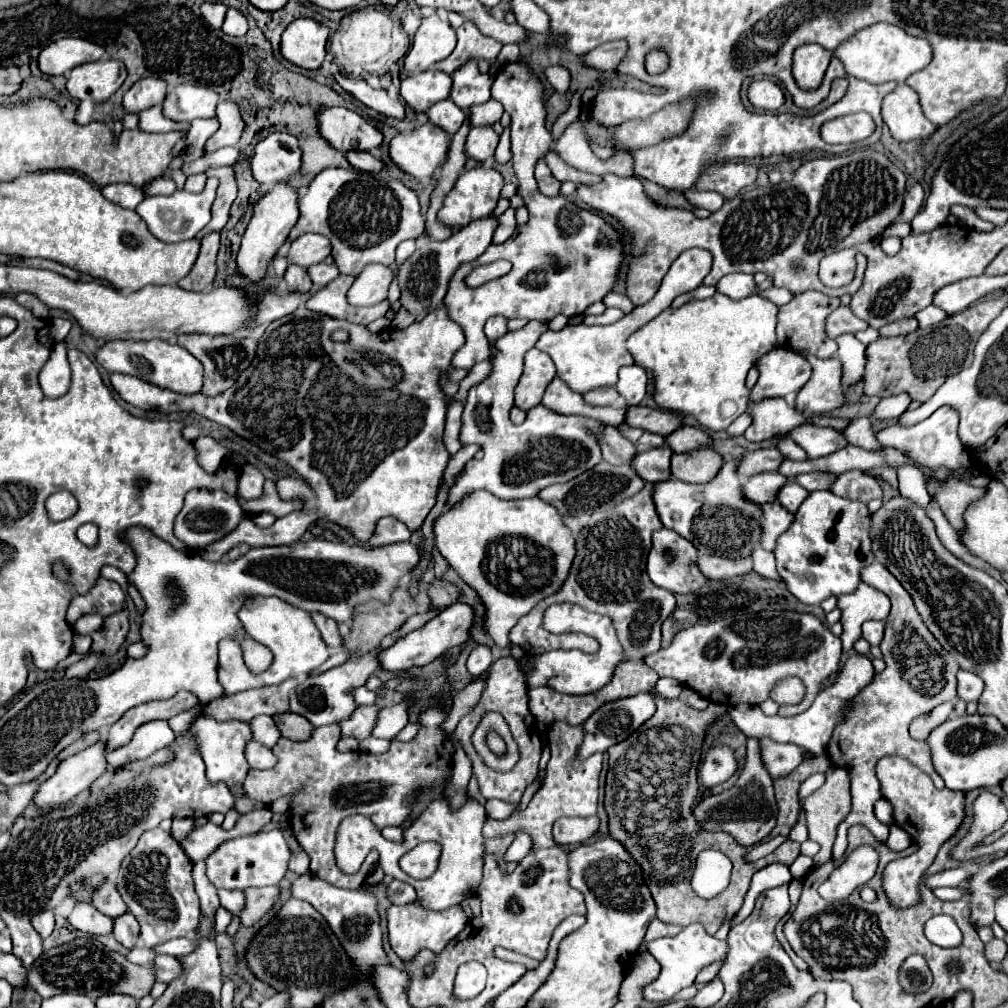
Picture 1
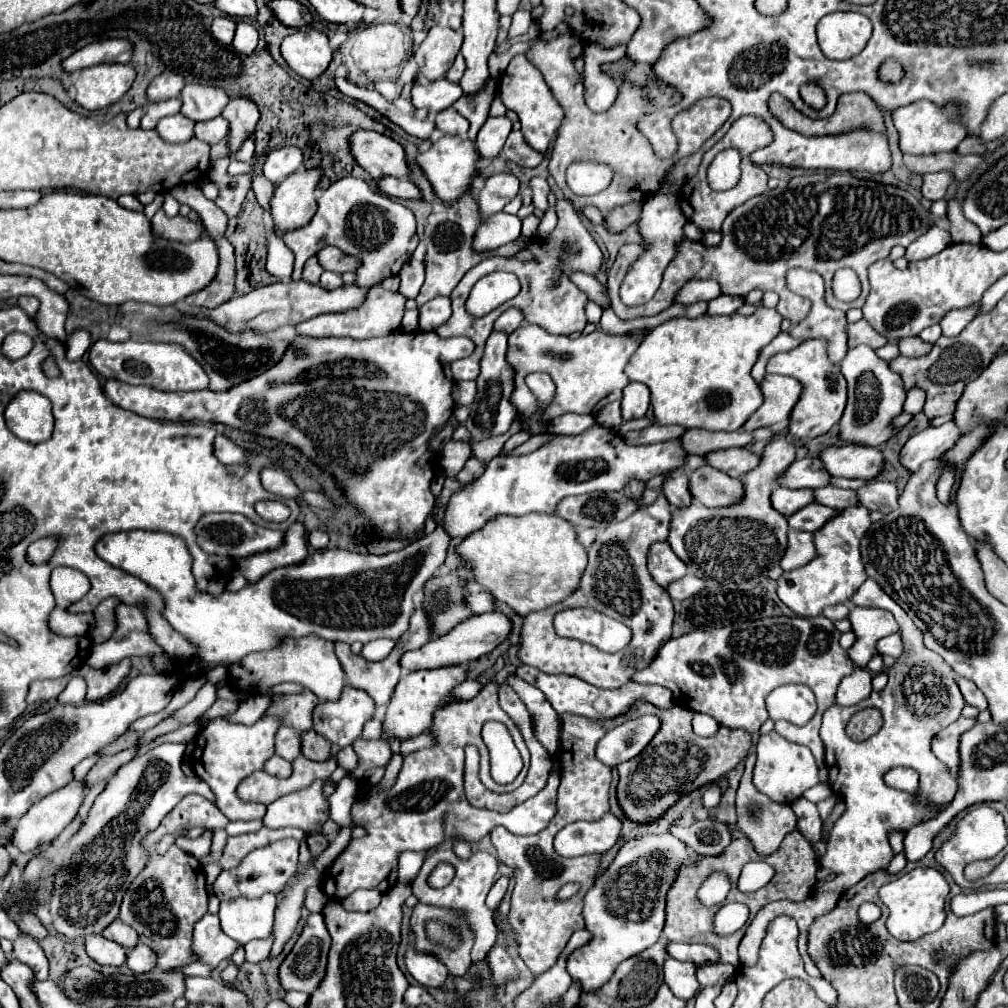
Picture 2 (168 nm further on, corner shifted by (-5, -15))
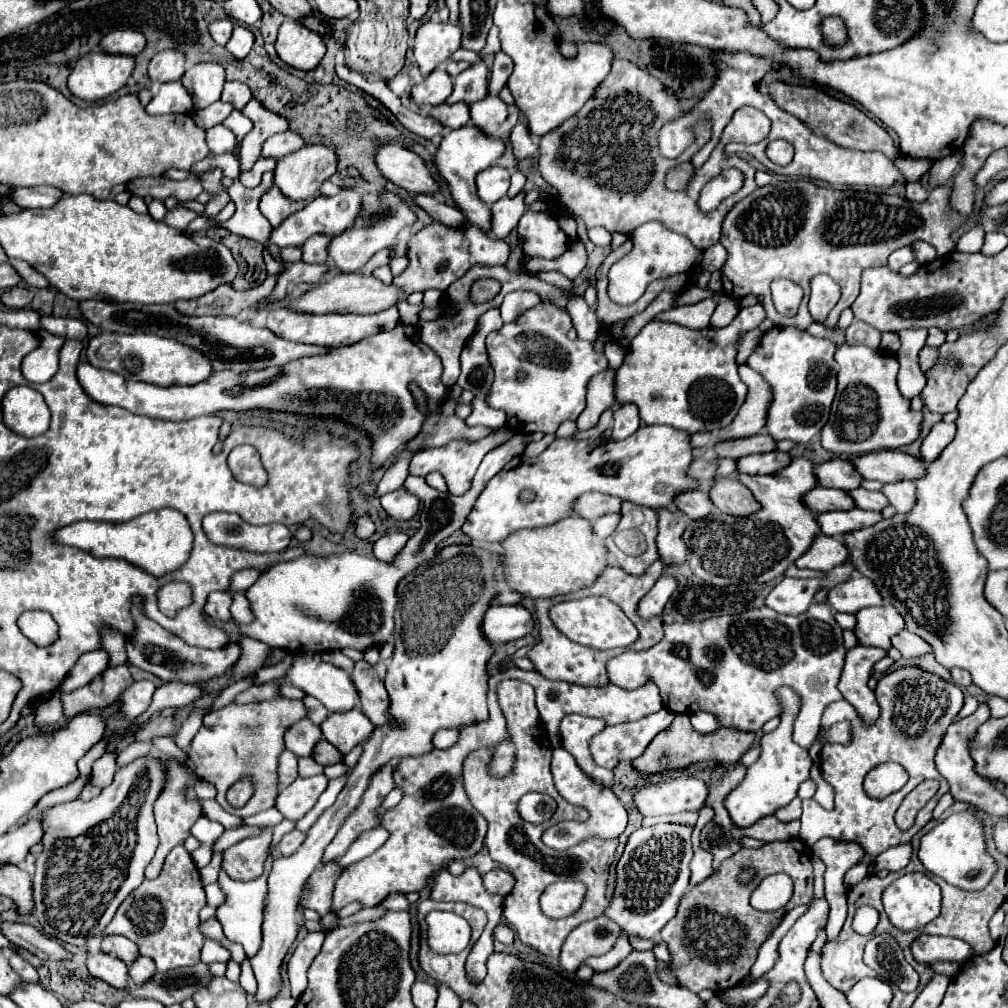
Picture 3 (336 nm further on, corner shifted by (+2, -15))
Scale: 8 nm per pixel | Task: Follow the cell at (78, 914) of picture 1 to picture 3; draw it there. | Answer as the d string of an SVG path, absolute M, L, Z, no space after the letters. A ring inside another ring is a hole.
M107 953L87 955L87 969L93 977L103 979L105 983L109 983L117 989L125 989L129 985L127 965L121 963L121 959L113 957L113 955L107 955Z

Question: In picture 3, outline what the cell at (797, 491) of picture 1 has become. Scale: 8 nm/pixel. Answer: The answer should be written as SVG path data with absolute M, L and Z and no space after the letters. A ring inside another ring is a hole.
M851 509L851 511L835 511L823 513L817 517L821 525L821 533L825 535L845 535L849 531L857 531L861 527L879 523L883 519L881 513L865 511L865 509Z

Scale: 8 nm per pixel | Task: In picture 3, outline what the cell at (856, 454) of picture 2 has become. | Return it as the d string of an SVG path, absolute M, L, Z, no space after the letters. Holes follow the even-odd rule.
M897 449L873 451L863 457L851 459L857 471L865 479L877 479L883 483L899 483L899 481L917 481L927 471L927 461L921 457L907 455Z

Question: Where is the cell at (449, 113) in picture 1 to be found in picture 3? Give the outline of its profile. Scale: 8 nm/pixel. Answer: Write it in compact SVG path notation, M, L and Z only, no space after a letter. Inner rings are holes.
M441 103L441 105L433 107L431 117L437 119L447 129L457 129L457 127L463 127L463 125L467 125L471 121L467 103L453 103L453 105Z

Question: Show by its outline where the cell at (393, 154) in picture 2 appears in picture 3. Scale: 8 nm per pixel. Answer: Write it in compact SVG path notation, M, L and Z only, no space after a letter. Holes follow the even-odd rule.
M399 143L381 145L377 149L377 167L389 181L411 193L433 195L439 191L439 183L431 177L425 161Z

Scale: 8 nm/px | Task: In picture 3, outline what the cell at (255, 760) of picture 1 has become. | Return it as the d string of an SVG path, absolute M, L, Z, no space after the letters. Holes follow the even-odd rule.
M283 751L283 755L279 757L279 783L281 787L287 787L289 783L293 783L293 779L297 779L297 755L293 755L291 751Z

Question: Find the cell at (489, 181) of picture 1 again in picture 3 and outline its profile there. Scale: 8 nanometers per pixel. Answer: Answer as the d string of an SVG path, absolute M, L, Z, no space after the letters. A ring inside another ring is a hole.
M491 165L485 171L477 173L477 193L487 205L505 197L507 189L509 189L509 171L507 169Z

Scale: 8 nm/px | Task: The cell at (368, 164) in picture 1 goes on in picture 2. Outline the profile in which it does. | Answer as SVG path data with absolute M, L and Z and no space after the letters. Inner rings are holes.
M384 177L384 179L378 179L378 187L382 193L386 193L390 197L400 197L400 199L418 199L420 197L418 187L408 179Z

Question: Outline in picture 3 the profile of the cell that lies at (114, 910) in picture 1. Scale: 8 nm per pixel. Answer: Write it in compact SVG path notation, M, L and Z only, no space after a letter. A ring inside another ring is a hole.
M121 935L103 937L101 949L103 949L103 953L109 953L109 955L115 955L117 959L121 959L127 967L129 967L129 963L133 963L133 959L137 959L137 955L139 955L139 949L137 949L129 939L125 939L125 937L121 937Z

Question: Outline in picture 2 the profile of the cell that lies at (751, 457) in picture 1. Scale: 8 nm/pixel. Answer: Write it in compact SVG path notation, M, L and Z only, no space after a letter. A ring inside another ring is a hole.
M806 457L800 461L794 461L784 475L780 475L780 479L776 479L776 483L780 487L790 487L790 489L800 489L800 487L810 487L810 489L818 489L828 485L830 475L824 471L820 459L816 457Z

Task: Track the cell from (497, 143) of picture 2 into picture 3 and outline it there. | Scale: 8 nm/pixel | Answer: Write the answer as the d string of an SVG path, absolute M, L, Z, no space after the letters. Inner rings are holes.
M487 95L485 99L471 105L471 123L481 127L487 135L495 135L499 125L507 119L507 103L497 95Z

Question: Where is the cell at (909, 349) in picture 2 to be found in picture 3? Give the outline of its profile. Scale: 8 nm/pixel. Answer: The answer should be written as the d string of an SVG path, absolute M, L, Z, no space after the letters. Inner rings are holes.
M923 347L919 353L919 365L923 371L929 371L929 367L933 367L933 363L937 361L937 349L933 347Z

